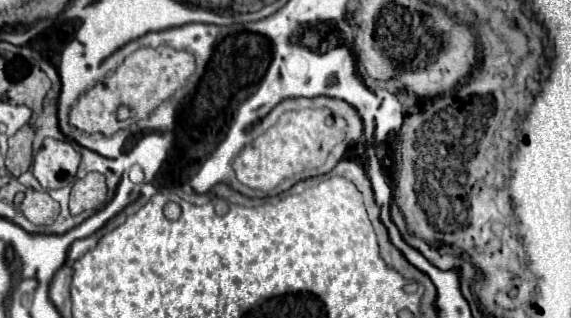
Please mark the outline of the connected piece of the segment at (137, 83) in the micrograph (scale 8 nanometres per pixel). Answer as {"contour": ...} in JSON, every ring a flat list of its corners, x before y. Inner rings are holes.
{"contour":[[142,47,128,55,124,63,114,71,114,75,106,77,104,81,96,83,86,95,80,97,78,105,72,107,70,111,70,123,86,133,104,133,112,135,130,123,136,123,138,119,148,117,160,103,170,99,196,69,196,59,188,51,178,51,172,47],[120,105,126,105,136,111,136,117,118,121,116,111]]}

